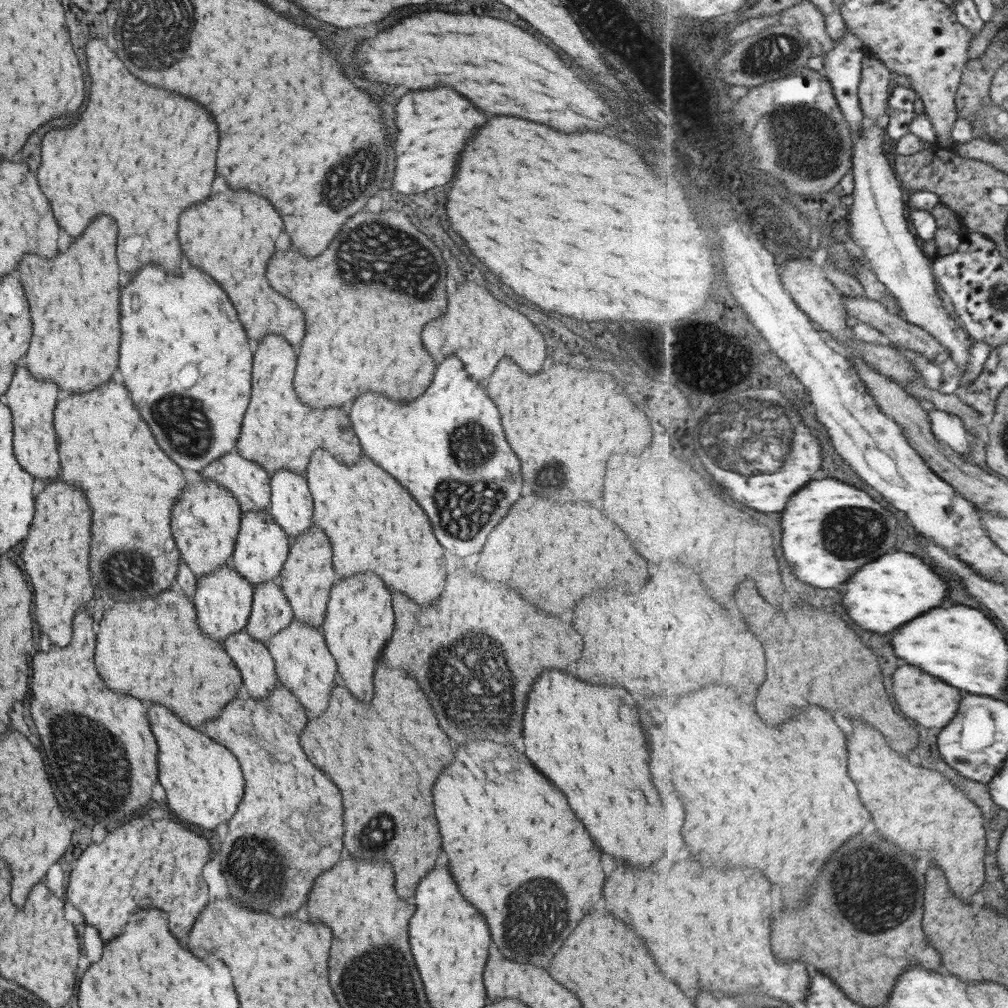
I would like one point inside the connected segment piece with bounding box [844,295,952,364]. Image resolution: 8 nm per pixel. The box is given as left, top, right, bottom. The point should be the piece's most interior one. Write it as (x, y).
(902, 333)

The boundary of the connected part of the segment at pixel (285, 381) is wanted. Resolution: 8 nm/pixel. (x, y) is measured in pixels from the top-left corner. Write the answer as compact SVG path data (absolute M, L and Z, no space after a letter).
M265 336L263 342L257 344L251 368L251 400L243 415L234 450L241 458L265 469L268 477L280 468L301 474L315 448L327 450L341 464L355 462L359 458L359 446L347 414L339 408L307 410L293 392L293 368L295 354L283 338Z

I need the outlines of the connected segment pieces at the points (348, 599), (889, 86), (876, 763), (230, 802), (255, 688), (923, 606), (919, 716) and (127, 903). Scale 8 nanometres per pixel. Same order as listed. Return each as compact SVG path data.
M371 572L357 574L355 578L341 580L329 592L329 602L323 618L323 638L329 654L337 664L343 686L361 702L369 702L373 696L373 668L379 658L383 644L389 640L393 630L393 612L389 592L383 582Z
M876 54L865 57L859 89L864 118L886 119L888 102L894 87L893 75L892 70Z
M855 722L855 732L849 738L849 762L851 762L851 778L859 782L859 794L863 794L863 804L871 810L877 830L883 838L901 850L909 852L915 858L927 858L931 864L937 864L947 874L951 888L955 894L963 898L963 902L971 902L973 894L985 884L985 854L987 854L987 838L985 838L985 818L982 807L971 800L955 783L942 772L931 770L920 765L913 765L909 758L891 750L885 736L865 722Z
M151 706L147 710L147 718L159 750L159 782L165 790L167 806L173 816L203 830L213 830L215 826L227 822L233 816L243 794L243 778L233 754L207 736L179 722L179 718L175 718L163 706Z
M245 628L230 634L225 652L241 672L241 682L251 698L267 698L277 685L274 664L265 645L251 638Z
M905 552L881 556L877 562L863 566L857 574L847 582L847 590L843 594L843 604L851 616L851 620L861 624L861 628L887 634L903 626L905 622L921 616L931 608L937 608L947 598L949 584L935 571L935 566L925 564L921 558Z
M901 666L897 668L897 672L893 674L893 692L895 692L895 700L899 704L899 708L903 710L905 716L921 722L927 728L943 728L947 726L957 710L959 710L959 702L961 702L961 690L941 682L939 678L923 672L921 668L915 666Z
M131 816L127 824L119 826L101 844L91 844L73 862L73 870L67 882L67 898L77 912L81 912L85 924L93 926L101 938L107 942L123 932L123 926L137 908L159 908L169 914L169 930L175 938L183 940L191 930L195 918L207 904L207 886L201 878L201 868L207 862L209 844L201 836L185 830L181 824L171 820L151 820L149 816Z

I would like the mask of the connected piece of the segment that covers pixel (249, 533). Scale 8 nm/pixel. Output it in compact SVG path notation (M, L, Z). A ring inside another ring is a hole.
M267 509L241 512L240 527L229 558L230 565L252 586L268 580L276 580L286 561L290 540L283 529L273 522Z

